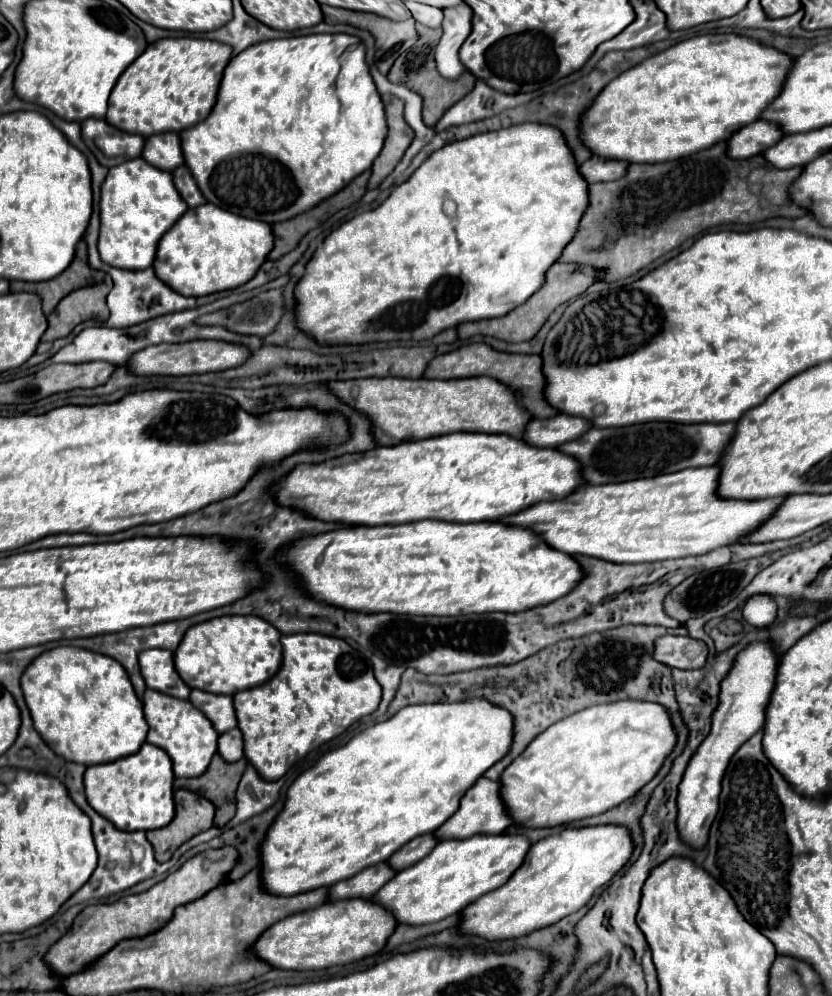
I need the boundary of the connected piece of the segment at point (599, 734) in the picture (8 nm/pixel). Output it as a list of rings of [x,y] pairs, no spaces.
[[[618,700],[610,704],[598,704],[576,712],[552,724],[542,736],[536,736],[530,746],[506,768],[502,774],[502,800],[514,816],[514,824],[526,828],[560,826],[572,820],[602,814],[624,800],[632,798],[642,786],[646,786],[662,768],[664,760],[672,754],[678,742],[678,732],[672,724],[668,708],[644,700]]]

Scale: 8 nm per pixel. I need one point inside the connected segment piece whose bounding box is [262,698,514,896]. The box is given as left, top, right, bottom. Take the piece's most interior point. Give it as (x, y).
(403, 777)

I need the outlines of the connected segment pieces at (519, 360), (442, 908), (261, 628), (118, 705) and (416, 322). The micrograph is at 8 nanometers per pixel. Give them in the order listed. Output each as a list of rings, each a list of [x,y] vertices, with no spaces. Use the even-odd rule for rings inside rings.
[[[472,342],[472,344],[464,344],[448,354],[436,356],[430,364],[428,370],[424,374],[426,378],[468,378],[468,376],[490,376],[496,378],[508,386],[512,386],[516,392],[520,392],[520,396],[524,396],[524,406],[526,410],[534,416],[534,418],[552,418],[558,414],[558,410],[554,406],[548,404],[546,396],[544,396],[544,388],[546,388],[546,376],[542,372],[542,356],[538,354],[510,354],[510,352],[498,352],[492,346],[488,346],[486,342]]]
[[[476,834],[464,840],[442,840],[424,860],[404,868],[394,880],[384,884],[374,894],[374,900],[386,906],[398,922],[438,922],[506,884],[522,866],[528,850],[530,840],[524,834]]]
[[[260,616],[214,618],[196,624],[190,632],[186,632],[182,644],[174,652],[174,664],[190,688],[232,696],[270,680],[270,676],[278,672],[282,664],[280,636],[282,634]]]
[[[60,646],[48,650],[34,658],[22,674],[22,690],[34,720],[34,728],[58,756],[70,762],[80,762],[86,766],[112,762],[138,752],[138,748],[146,742],[148,724],[144,720],[142,702],[138,700],[122,664],[118,664],[110,656],[102,656],[74,646]]]
[[[524,122],[524,124],[516,124],[516,126],[510,126],[510,128],[502,128],[502,130],[496,130],[496,132],[484,132],[484,134],[476,134],[476,136],[470,136],[470,138],[464,138],[464,140],[458,140],[458,142],[450,142],[446,144],[444,148],[436,150],[434,154],[428,156],[428,160],[400,186],[394,188],[394,192],[384,200],[384,204],[380,204],[376,210],[370,210],[370,212],[364,212],[364,214],[358,214],[354,216],[352,220],[344,222],[338,230],[334,230],[324,242],[322,246],[318,248],[318,252],[314,254],[314,258],[306,264],[306,274],[304,278],[298,282],[296,286],[296,300],[298,300],[298,328],[302,328],[304,332],[308,332],[310,336],[314,336],[320,344],[364,344],[364,342],[386,342],[386,340],[428,340],[432,338],[434,334],[438,334],[440,330],[444,328],[450,328],[450,326],[456,326],[456,324],[462,324],[462,322],[468,322],[468,320],[482,320],[482,318],[498,318],[498,316],[504,316],[506,312],[510,312],[510,308],[516,308],[518,304],[524,304],[534,292],[538,292],[538,288],[542,288],[544,280],[546,280],[546,272],[552,264],[558,262],[558,258],[562,256],[564,248],[570,244],[570,240],[574,240],[574,234],[578,232],[578,226],[580,226],[580,220],[582,216],[586,214],[590,206],[590,194],[588,194],[588,182],[584,180],[584,176],[578,172],[578,164],[574,160],[574,154],[572,150],[566,146],[566,138],[562,134],[560,128],[556,126],[550,126],[550,124],[536,124],[536,122]],[[447,199],[454,200],[458,208],[448,208],[446,206]]]

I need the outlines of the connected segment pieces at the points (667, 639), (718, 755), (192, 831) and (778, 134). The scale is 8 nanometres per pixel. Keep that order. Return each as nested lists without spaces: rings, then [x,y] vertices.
[[[662,636],[656,640],[654,658],[670,668],[694,670],[702,668],[708,658],[708,646],[690,636]]]
[[[756,642],[744,648],[732,666],[732,672],[720,684],[720,704],[712,716],[712,730],[700,744],[698,752],[690,758],[690,764],[680,782],[678,794],[678,834],[684,844],[694,850],[702,850],[708,840],[708,830],[718,812],[718,796],[722,776],[736,754],[736,750],[764,726],[764,710],[774,688],[778,656],[768,642]]]
[[[176,790],[174,802],[174,820],[166,828],[146,832],[158,862],[166,862],[178,846],[188,842],[192,836],[212,828],[214,824],[214,806],[204,796],[190,790]]]
[[[758,120],[748,128],[740,128],[740,132],[728,140],[728,156],[750,158],[772,148],[776,142],[780,142],[782,136],[784,132],[780,126],[770,124],[768,120]]]

